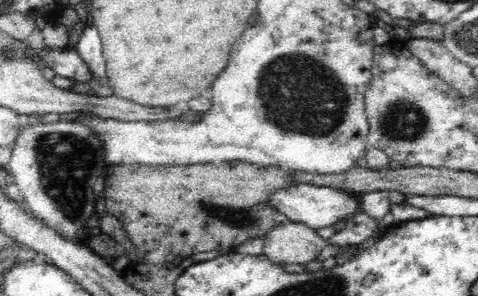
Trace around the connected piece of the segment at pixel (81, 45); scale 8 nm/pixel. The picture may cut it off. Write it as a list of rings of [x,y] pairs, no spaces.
[[[86,25],[83,30],[84,32],[76,44],[77,52],[87,63],[94,79],[104,78],[107,75],[107,68],[98,30],[94,25]]]

